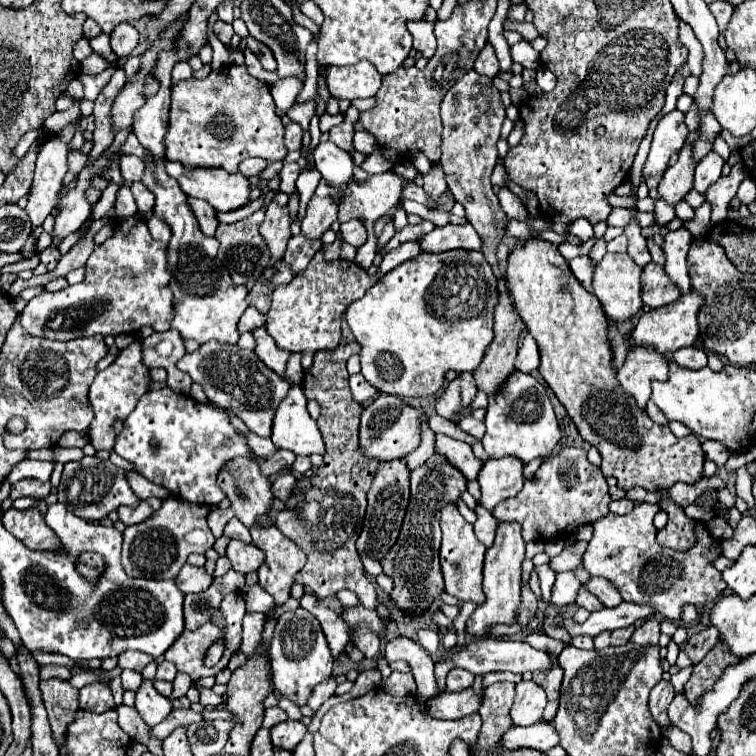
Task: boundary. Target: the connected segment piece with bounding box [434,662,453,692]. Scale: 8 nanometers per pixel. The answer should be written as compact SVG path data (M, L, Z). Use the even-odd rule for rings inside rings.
M437 662L437 664L435 664L434 672L440 692L445 691L447 672L452 668L453 664L449 664L449 662Z

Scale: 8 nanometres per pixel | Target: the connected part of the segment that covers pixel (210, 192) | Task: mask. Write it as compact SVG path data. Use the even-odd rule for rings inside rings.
M167 162L165 166L187 196L207 200L217 212L237 210L249 202L249 180L241 172L185 170L177 162Z

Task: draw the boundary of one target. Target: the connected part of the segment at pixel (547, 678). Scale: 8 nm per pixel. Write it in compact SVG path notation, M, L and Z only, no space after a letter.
M553 658L553 668L551 670L539 670L533 672L533 682L539 684L545 694L547 694L547 706L543 712L543 722L553 722L555 714L557 714L557 706L559 706L559 686L561 686L561 668L557 664L557 658Z

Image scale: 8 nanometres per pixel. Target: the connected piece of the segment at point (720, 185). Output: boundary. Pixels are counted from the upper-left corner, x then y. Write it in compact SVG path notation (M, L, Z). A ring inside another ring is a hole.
M735 164L727 178L721 176L713 186L709 186L709 190L705 190L705 202L711 204L711 222L713 224L719 224L727 218L729 202L737 194L737 188L743 178L745 178L743 164Z

